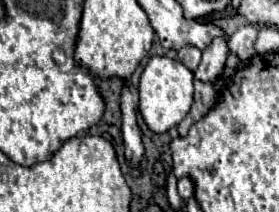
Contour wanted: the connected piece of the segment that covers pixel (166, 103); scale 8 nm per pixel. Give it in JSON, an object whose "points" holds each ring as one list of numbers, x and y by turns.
{"points":[[152,57,148,65,142,71,140,77,140,115,154,133,166,133,174,125,178,125,184,115,190,111,192,95,194,95,194,75,190,69,186,69,180,61,168,59,168,57]]}

